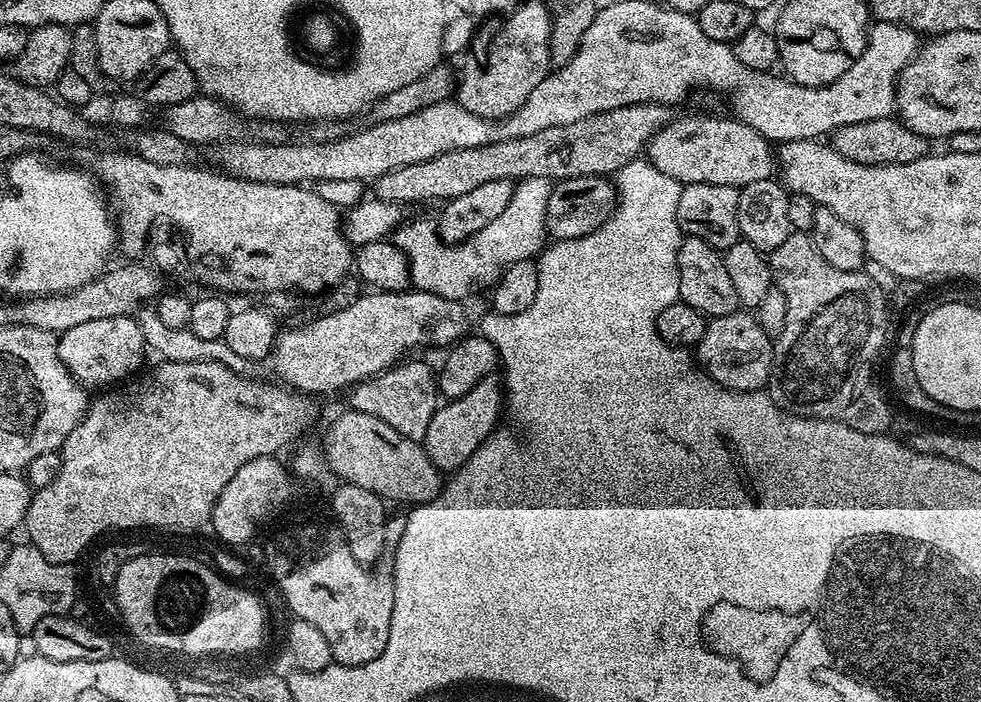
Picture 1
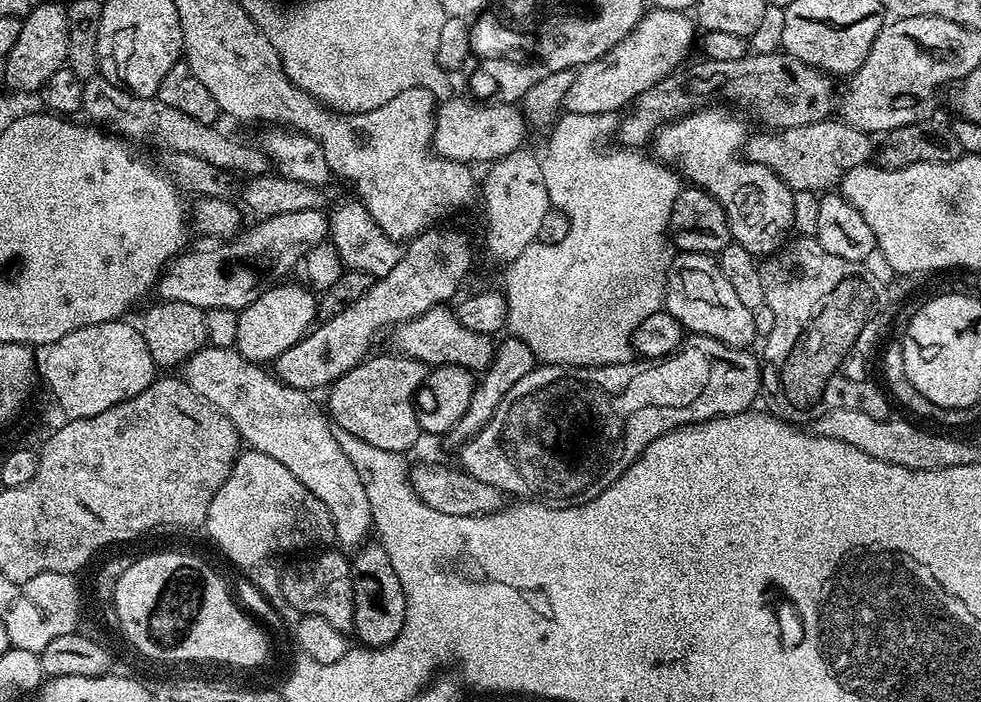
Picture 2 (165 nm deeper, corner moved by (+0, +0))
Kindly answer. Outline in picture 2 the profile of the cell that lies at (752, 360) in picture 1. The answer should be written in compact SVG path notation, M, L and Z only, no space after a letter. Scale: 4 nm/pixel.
M689 335L672 355L665 356L655 367L644 367L648 368L634 373L621 392L608 392L610 372L607 368L569 368L567 364L537 363L536 367L530 370L530 374L526 374L526 378L518 378L518 383L510 386L510 390L506 390L506 394L502 398L502 402L498 402L498 410L494 410L490 422L486 422L486 426L480 429L471 440L463 441L461 448L464 449L460 452L459 467L474 478L478 478L478 482L486 482L512 498L551 502L556 506L585 504L598 498L598 494L602 494L602 490L610 487L642 454L642 450L646 450L646 446L650 446L650 442L654 442L654 438L672 432L675 428L681 428L684 424L700 424L704 420L714 419L715 416L733 416L739 412L747 412L755 405L752 403L758 400L762 392L760 386L762 364L757 353L755 356L748 348L735 348L726 342L718 342L718 338L709 336Z

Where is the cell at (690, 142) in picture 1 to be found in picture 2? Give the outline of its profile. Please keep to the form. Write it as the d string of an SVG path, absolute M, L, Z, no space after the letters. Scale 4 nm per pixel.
M839 118L819 120L810 126L786 128L783 131L759 131L747 137L747 159L753 165L761 164L762 167L769 168L776 175L773 177L779 178L793 192L810 190L820 194L835 189L845 172L869 163L874 156L873 137L862 130L851 128Z

